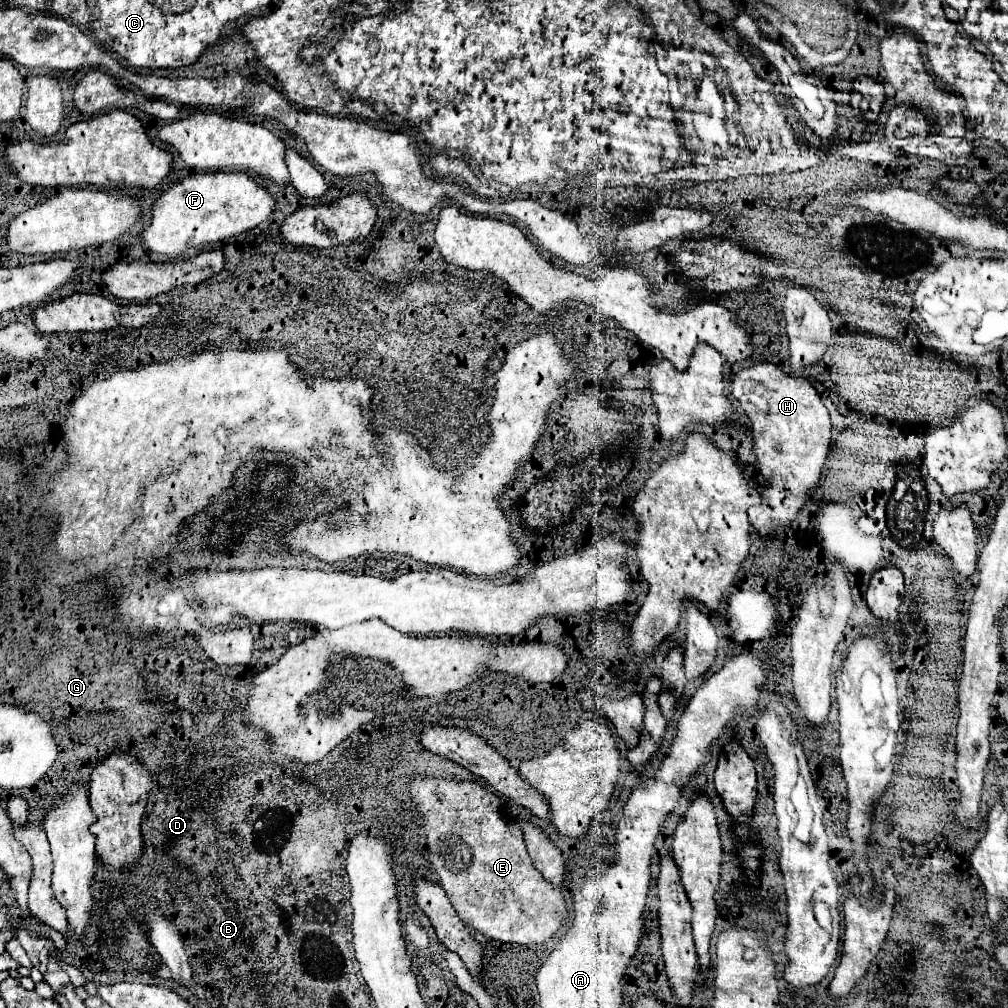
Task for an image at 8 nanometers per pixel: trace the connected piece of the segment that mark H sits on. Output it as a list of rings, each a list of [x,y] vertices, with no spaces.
[[[768,361],[740,369],[730,381],[730,391],[750,419],[754,455],[766,481],[758,513],[750,515],[752,523],[760,535],[782,535],[820,479],[832,443],[828,409],[808,379],[792,377]]]

